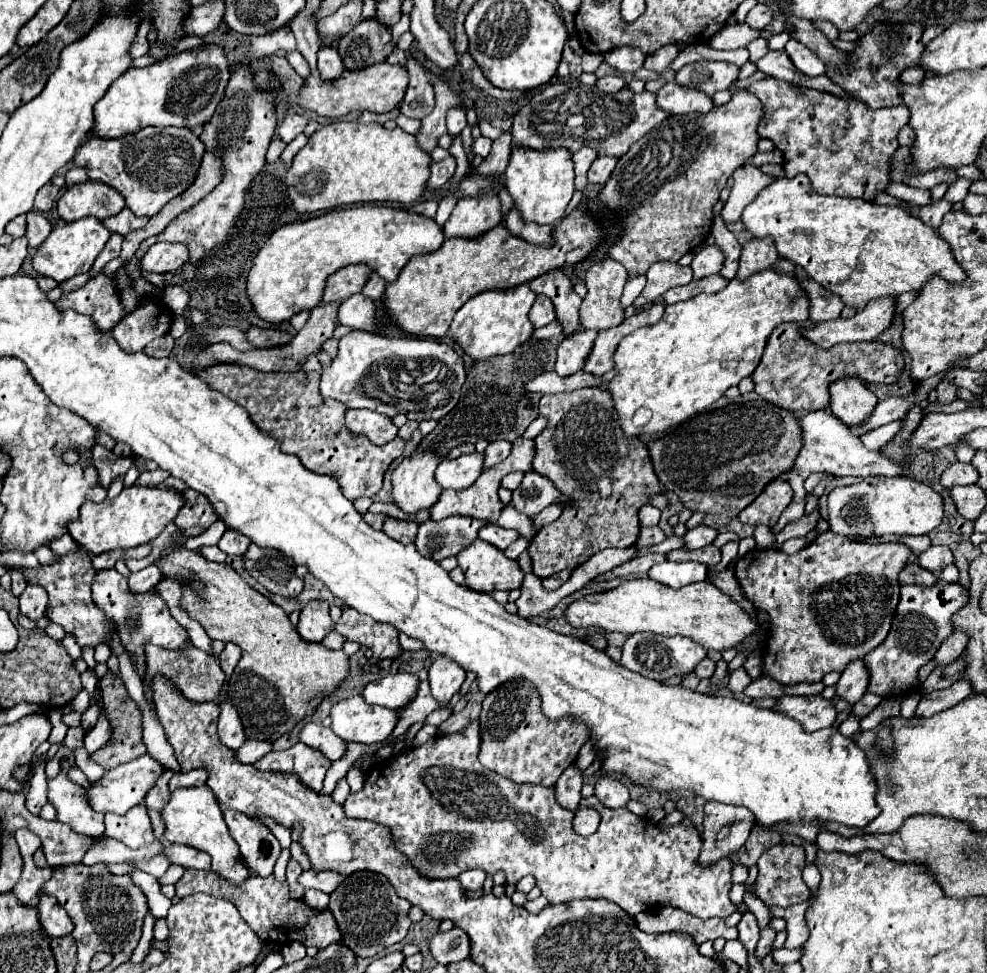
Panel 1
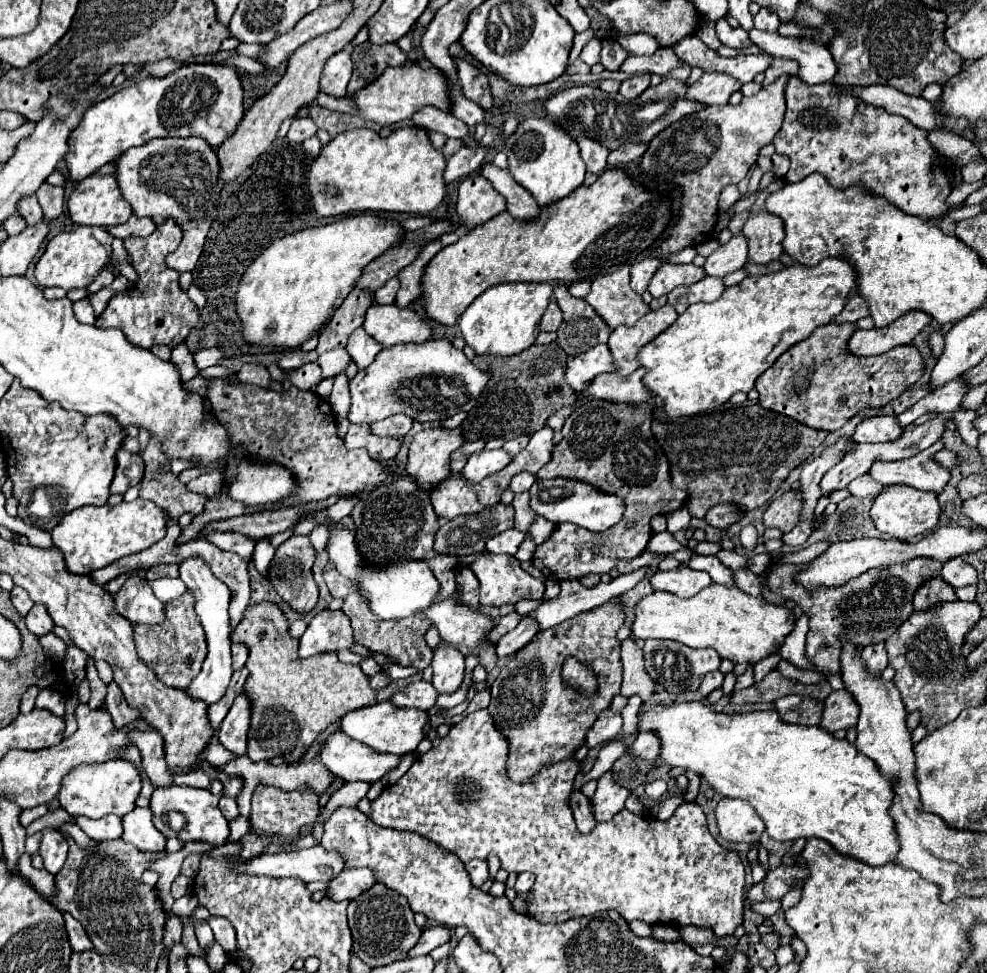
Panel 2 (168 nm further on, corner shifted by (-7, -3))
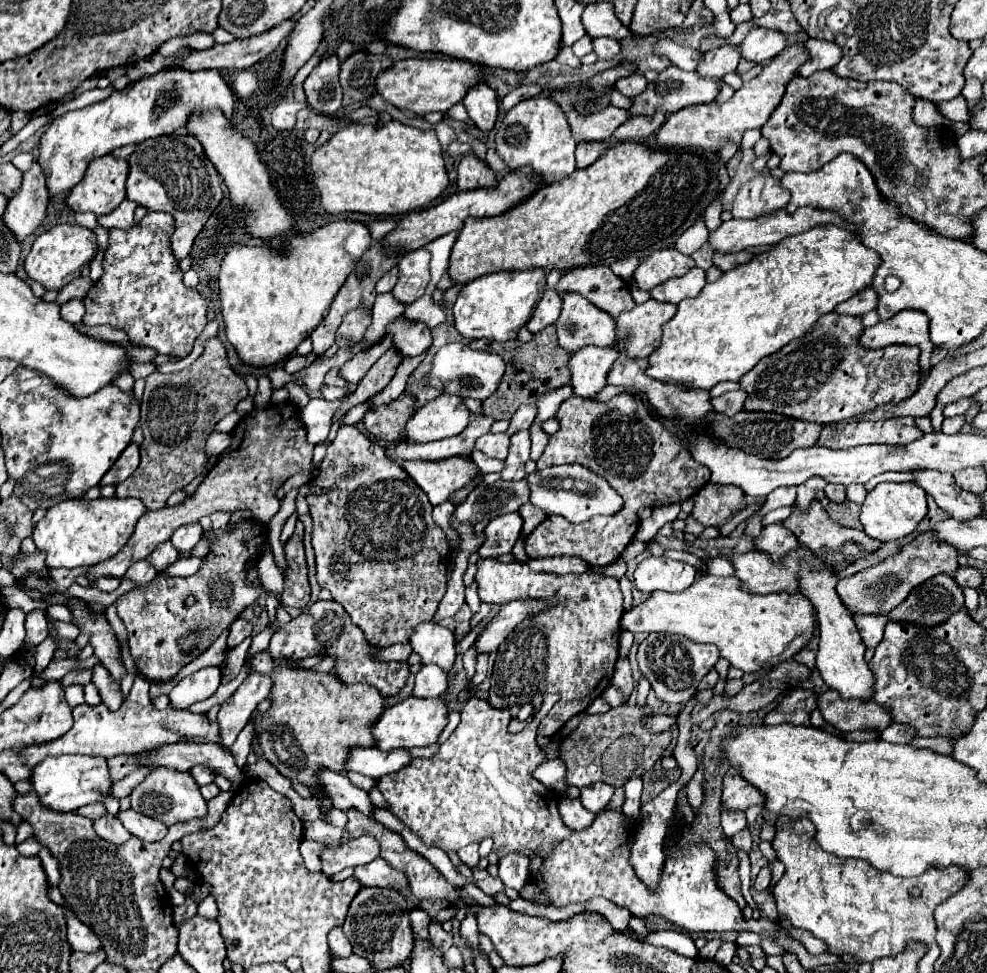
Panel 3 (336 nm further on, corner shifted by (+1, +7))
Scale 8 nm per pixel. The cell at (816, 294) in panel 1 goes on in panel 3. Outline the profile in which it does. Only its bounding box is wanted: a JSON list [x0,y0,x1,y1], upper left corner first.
[835,288,877,316]

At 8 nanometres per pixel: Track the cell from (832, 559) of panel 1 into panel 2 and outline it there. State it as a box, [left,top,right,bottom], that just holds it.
[769,558,943,674]

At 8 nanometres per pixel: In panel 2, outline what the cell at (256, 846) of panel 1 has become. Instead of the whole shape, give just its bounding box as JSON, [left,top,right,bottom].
[219,796,239,820]

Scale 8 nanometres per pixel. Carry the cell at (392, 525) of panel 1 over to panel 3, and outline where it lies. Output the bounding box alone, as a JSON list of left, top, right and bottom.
[307,426,449,648]

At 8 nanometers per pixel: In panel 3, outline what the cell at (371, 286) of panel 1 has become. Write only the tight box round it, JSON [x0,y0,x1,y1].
[375,268,397,294]

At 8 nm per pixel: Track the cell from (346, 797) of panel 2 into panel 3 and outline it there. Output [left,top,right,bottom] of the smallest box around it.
[347,772,375,790]

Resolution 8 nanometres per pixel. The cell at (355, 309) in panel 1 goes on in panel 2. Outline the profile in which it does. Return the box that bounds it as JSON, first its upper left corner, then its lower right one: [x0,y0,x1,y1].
[363,304,433,348]

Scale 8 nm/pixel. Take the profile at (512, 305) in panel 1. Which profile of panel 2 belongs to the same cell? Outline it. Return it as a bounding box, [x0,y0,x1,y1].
[461,284,551,356]

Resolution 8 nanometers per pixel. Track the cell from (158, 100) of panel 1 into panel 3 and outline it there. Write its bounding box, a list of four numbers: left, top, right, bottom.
[37,68,235,196]

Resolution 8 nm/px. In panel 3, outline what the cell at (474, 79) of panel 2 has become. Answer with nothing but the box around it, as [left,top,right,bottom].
[463,82,497,132]

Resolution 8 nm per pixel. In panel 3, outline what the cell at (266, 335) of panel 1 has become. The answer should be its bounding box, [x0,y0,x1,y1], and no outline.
[285,354,315,374]

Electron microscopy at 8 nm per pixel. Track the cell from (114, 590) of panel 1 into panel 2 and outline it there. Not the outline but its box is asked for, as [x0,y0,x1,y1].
[115,574,165,624]

